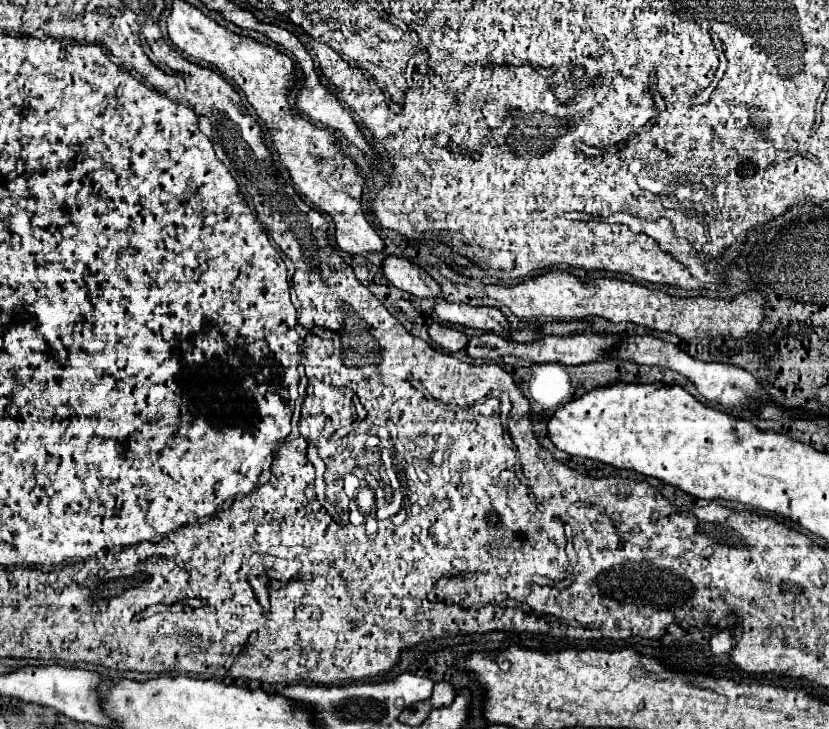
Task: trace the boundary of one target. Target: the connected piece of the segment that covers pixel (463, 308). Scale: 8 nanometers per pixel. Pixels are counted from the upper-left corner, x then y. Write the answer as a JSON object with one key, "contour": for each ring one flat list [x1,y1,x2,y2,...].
{"contour":[[439,301,433,309,439,321,451,325,465,325,473,329,493,329,495,333,507,333,509,323,497,307,473,307,467,303,449,303]]}

